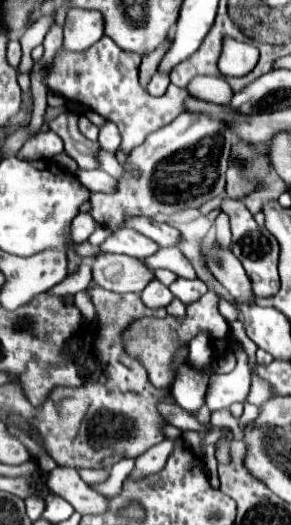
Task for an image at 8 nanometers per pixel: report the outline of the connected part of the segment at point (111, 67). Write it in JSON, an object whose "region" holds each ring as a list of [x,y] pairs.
{"region":[[[103,36],[97,44],[83,52],[71,52],[59,48],[45,76],[45,86],[49,92],[63,96],[69,102],[87,106],[89,110],[101,114],[103,118],[117,124],[121,130],[123,142],[121,150],[131,152],[139,146],[153,130],[173,122],[179,114],[185,112],[185,102],[189,98],[187,90],[171,86],[171,98],[161,96],[153,98],[139,86],[139,56],[133,52],[121,50],[109,36]]]}

